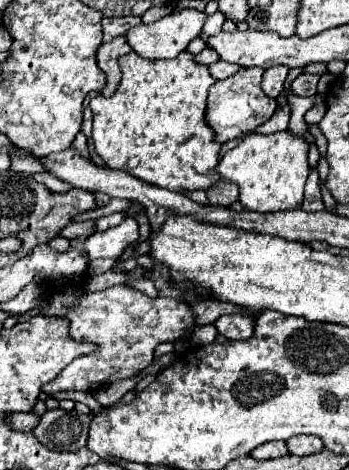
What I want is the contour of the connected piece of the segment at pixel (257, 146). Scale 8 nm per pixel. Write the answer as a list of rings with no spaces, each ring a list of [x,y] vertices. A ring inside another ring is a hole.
[[[290,132],[246,134],[236,148],[222,156],[218,164],[218,174],[228,182],[238,184],[242,206],[256,212],[302,208],[308,172],[308,142],[292,136]]]

